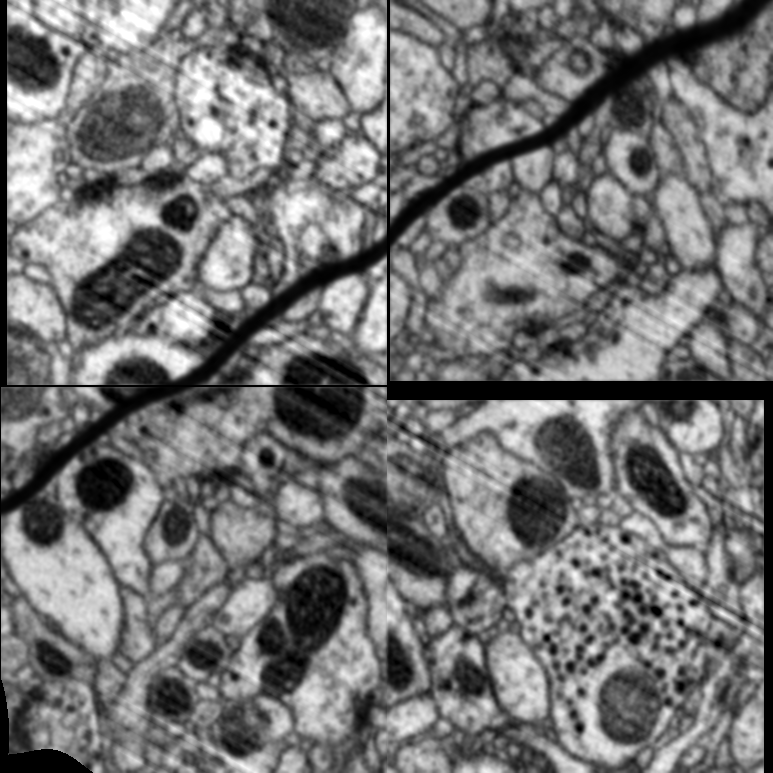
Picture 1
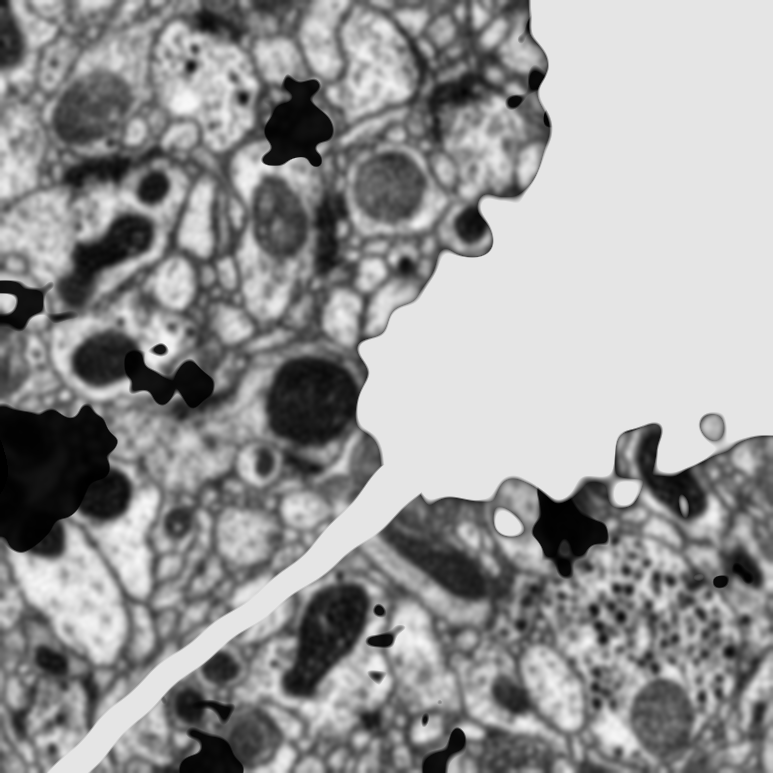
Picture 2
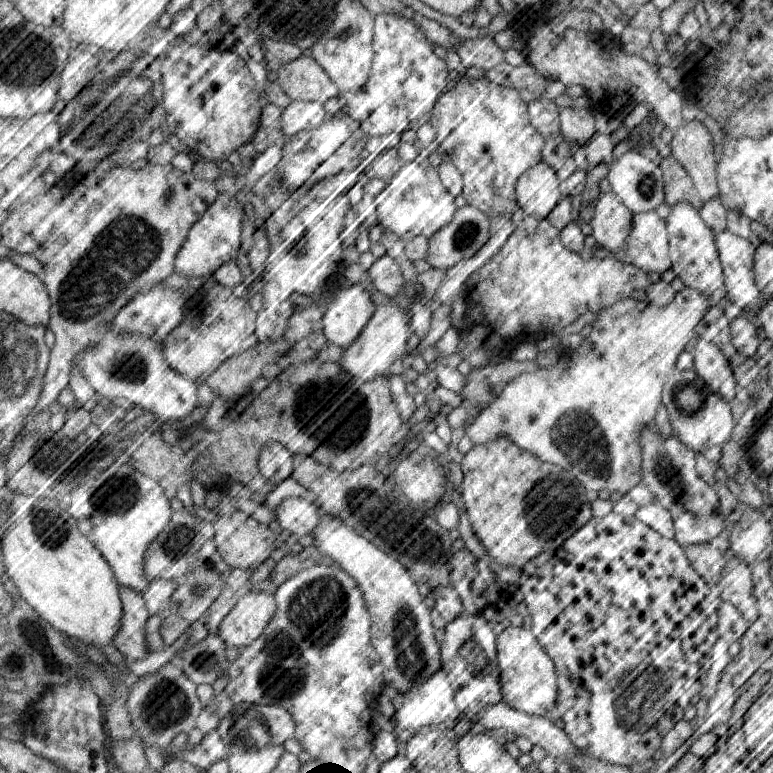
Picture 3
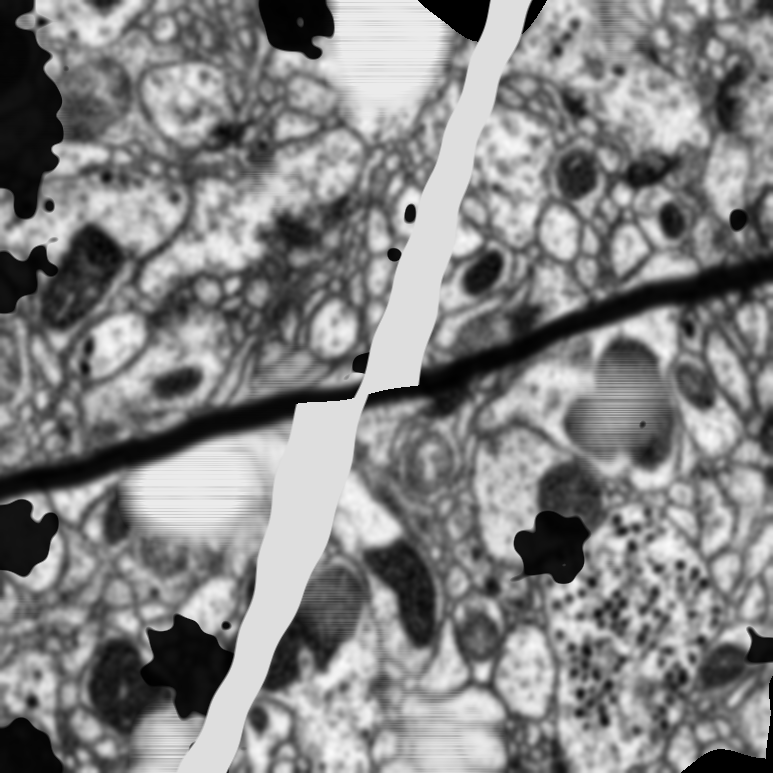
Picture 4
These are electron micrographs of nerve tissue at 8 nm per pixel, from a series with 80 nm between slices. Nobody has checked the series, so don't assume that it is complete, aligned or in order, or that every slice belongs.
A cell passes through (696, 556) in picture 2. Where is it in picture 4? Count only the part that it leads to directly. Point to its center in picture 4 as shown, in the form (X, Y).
(726, 569)

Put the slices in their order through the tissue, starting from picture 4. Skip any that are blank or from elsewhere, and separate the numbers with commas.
4, 3, 1, 2

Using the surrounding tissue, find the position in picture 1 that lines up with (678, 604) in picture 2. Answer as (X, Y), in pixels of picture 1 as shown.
(650, 596)

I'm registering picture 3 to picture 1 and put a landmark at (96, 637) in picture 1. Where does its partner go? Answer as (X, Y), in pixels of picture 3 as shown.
(102, 646)

